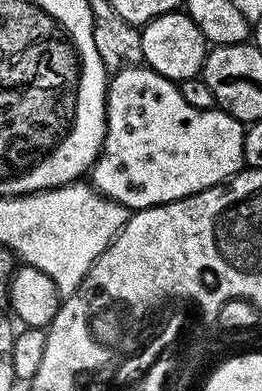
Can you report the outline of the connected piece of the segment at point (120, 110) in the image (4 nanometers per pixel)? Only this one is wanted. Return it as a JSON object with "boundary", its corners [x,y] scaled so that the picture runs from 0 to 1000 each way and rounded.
{"boundary":[[[561,169],[462,174],[416,202],[397,315],[397,373],[344,432],[344,471],[492,537],[584,532],[737,501],[882,460],[935,427],[935,320],[828,274],[756,281],[725,271],[725,261],[695,251],[676,207],[637,205]]]}

